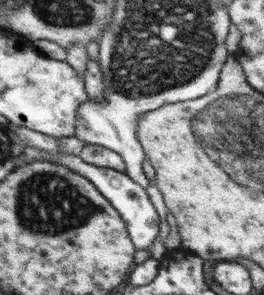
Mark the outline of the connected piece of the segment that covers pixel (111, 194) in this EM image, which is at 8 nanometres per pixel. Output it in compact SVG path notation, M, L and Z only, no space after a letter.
M26 147L24 152L19 155L19 159L27 163L30 160L52 162L55 164L61 163L64 167L71 169L74 173L78 173L89 179L92 185L112 204L112 207L118 211L121 218L125 221L126 229L132 243L137 250L148 250L154 239L158 235L160 229L160 215L156 212L154 205L150 202L145 188L138 185L129 175L112 168L95 166L85 161L79 155L70 155L66 153L46 153L34 147Z

